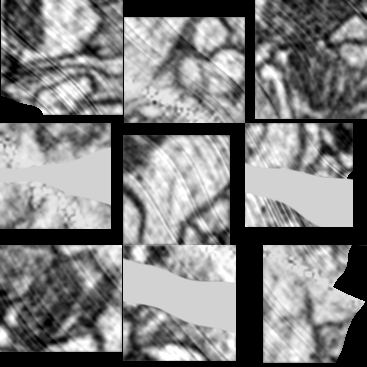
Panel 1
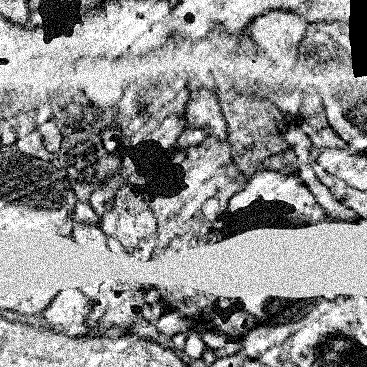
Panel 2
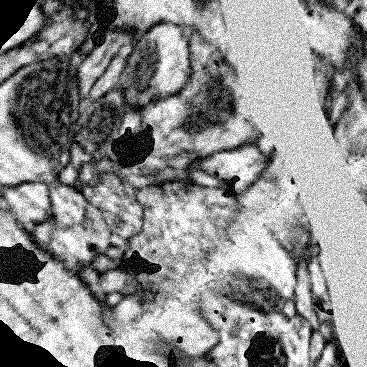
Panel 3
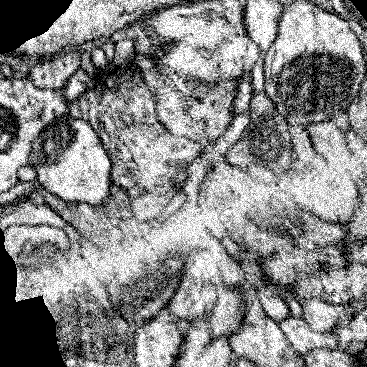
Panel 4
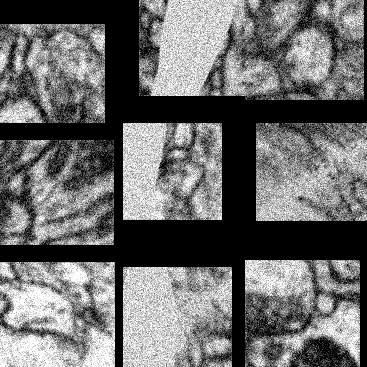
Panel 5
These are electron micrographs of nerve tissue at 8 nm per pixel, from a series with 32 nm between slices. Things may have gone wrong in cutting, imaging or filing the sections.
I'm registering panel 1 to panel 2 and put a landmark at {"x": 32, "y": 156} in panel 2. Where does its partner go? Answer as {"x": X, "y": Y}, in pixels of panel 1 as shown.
{"x": 344, "y": 22}

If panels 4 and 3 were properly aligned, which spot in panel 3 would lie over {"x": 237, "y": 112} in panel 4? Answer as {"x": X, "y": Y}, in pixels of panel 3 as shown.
{"x": 92, "y": 175}

